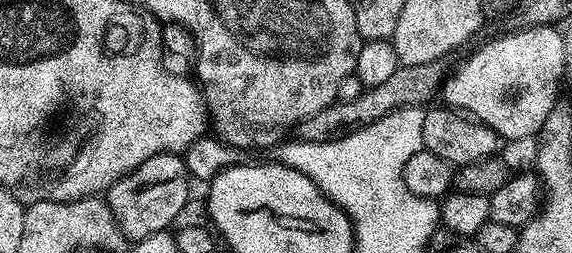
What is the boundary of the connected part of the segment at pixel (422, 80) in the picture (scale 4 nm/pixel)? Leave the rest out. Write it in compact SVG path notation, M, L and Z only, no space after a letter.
M442 61L429 64L413 64L400 66L385 84L368 86L357 100L341 102L336 100L329 108L321 111L301 128L302 137L309 142L326 142L328 138L340 137L344 132L350 132L360 126L373 124L398 106L423 106L431 97L436 97L437 89L445 76Z

